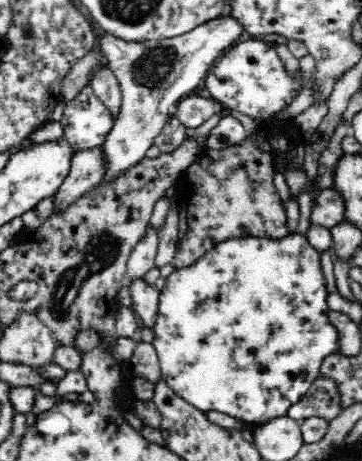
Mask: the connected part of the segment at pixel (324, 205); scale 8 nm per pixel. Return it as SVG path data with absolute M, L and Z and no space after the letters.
M325 188L317 197L313 197L310 223L331 229L343 221L345 200L343 194L335 188Z

